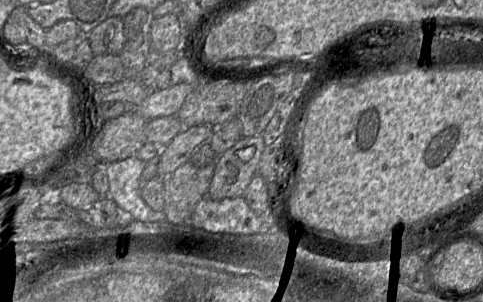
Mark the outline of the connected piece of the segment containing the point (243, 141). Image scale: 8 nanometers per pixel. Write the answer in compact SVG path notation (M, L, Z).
M262 135L242 137L218 155L207 196L214 200L243 196L255 174L265 142Z

